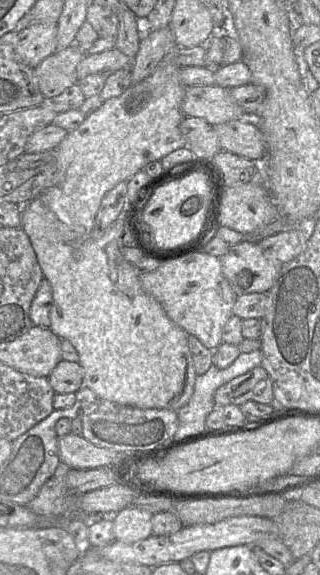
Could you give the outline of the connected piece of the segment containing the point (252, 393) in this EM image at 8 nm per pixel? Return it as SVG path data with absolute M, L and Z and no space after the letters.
M258 366L220 386L214 394L216 407L240 406L247 401L274 404L273 386L268 372Z

